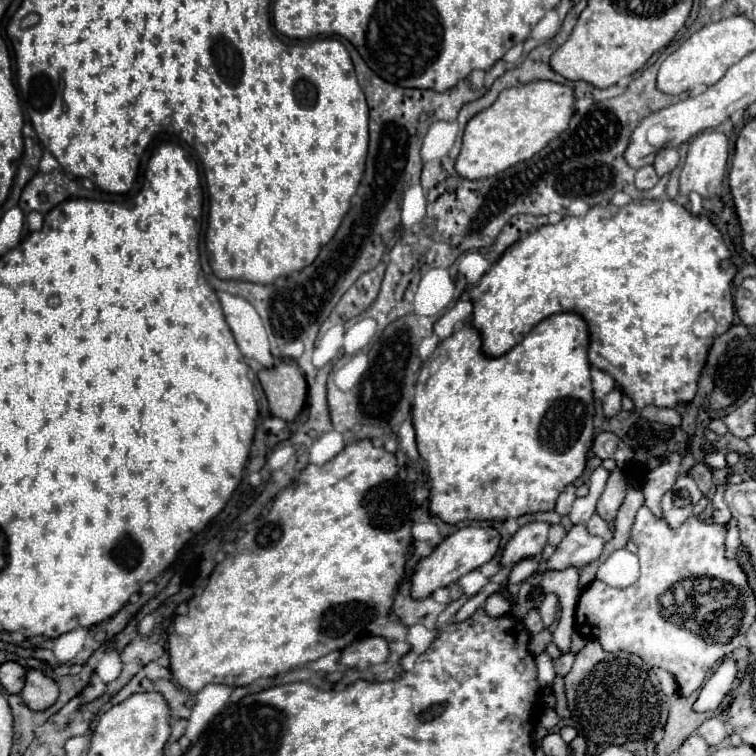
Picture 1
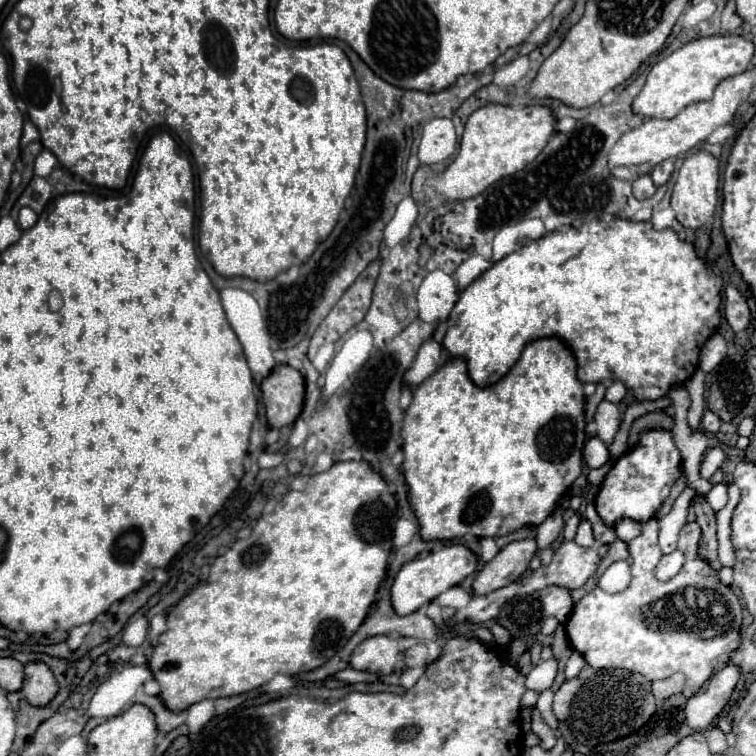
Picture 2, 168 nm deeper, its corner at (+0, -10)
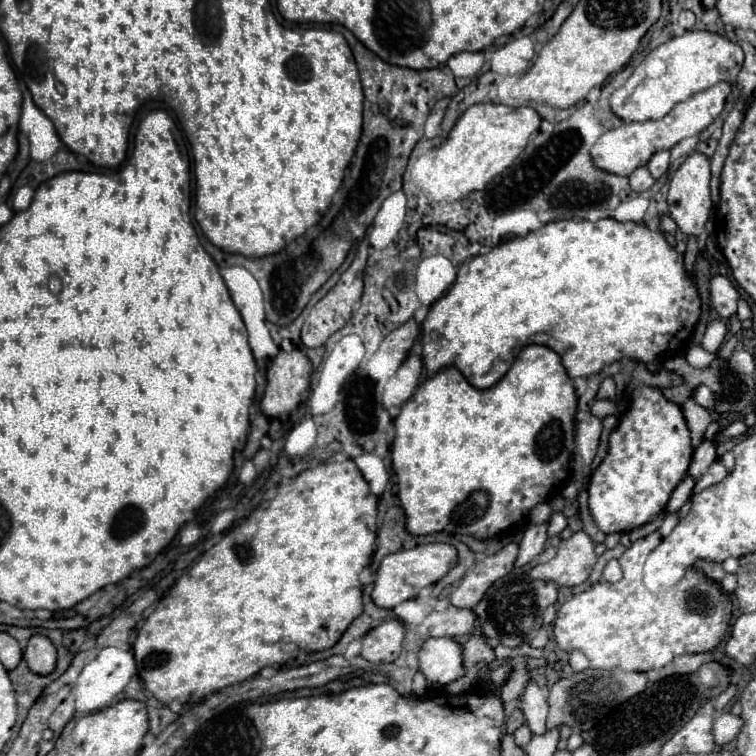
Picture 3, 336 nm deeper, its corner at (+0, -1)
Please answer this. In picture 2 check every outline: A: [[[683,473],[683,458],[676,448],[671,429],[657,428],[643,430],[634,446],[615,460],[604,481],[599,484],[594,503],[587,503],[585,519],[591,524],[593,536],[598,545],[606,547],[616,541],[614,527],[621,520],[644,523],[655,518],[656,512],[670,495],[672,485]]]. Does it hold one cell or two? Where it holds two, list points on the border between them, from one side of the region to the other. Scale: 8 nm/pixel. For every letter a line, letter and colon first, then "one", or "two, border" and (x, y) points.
A: two, border (593, 503), (597, 515), (607, 525), (613, 527)

